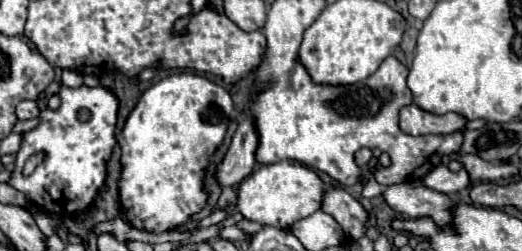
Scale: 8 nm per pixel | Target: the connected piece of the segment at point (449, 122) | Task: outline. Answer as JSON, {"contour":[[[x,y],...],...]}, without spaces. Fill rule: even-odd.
{"contour":[[[411,104],[401,110],[401,130],[409,132],[413,136],[421,134],[451,134],[457,130],[463,130],[467,120],[461,114],[447,112],[447,114],[431,114],[421,110],[419,106]]]}

